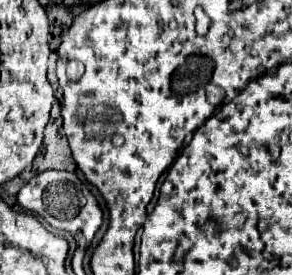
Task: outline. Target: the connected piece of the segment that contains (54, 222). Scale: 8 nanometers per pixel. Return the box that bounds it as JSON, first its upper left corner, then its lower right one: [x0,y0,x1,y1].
[17,170,103,244]

